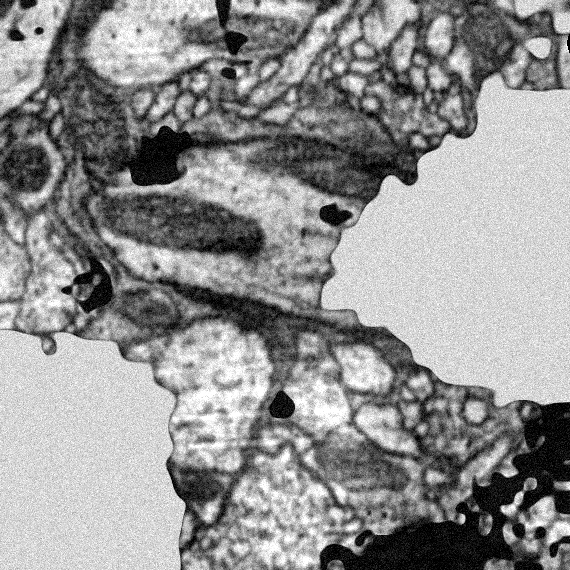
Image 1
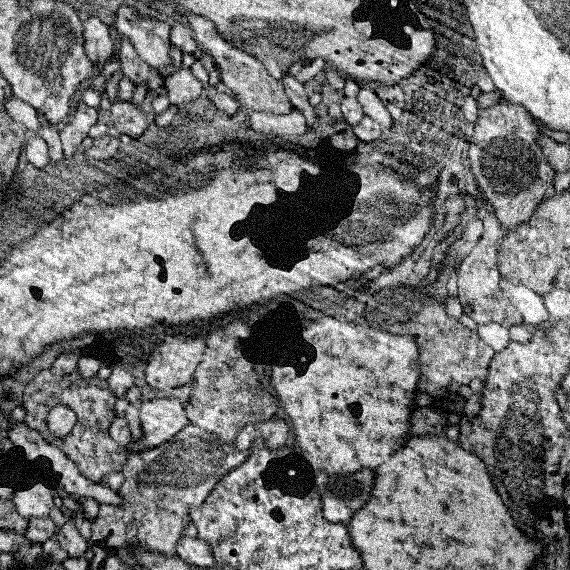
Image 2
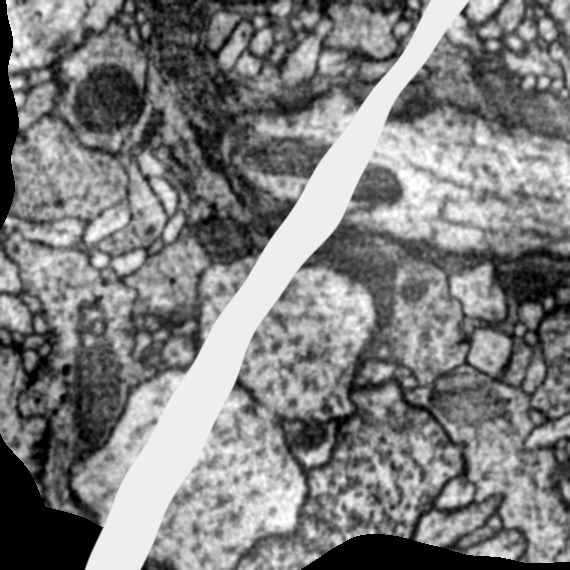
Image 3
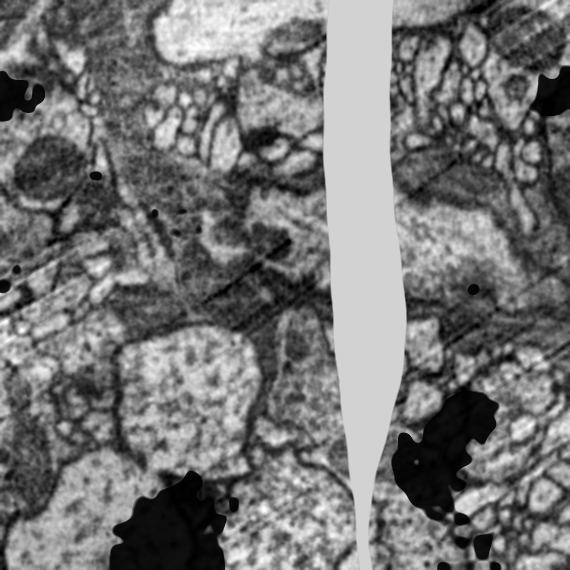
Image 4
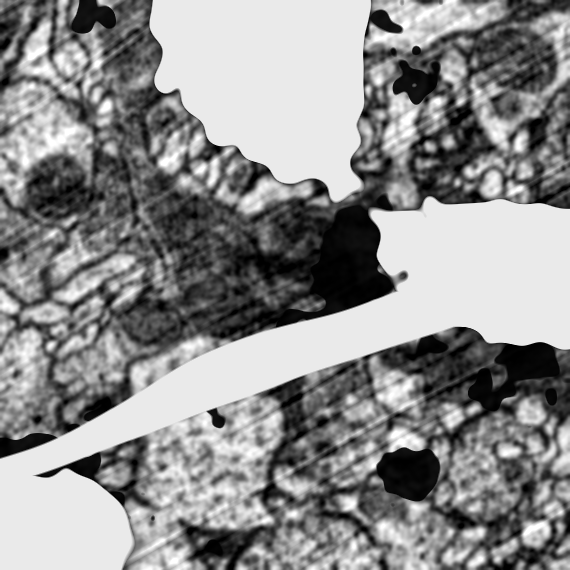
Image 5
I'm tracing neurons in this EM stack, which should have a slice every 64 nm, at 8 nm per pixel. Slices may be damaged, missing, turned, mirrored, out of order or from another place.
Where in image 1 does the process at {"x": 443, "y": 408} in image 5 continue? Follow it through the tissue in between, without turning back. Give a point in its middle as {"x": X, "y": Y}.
{"x": 420, "y": 383}

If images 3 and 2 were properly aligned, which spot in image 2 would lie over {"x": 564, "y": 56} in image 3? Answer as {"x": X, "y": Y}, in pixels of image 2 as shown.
{"x": 84, "y": 119}

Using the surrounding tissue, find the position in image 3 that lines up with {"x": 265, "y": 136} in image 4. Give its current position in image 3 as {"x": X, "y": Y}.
{"x": 345, "y": 65}

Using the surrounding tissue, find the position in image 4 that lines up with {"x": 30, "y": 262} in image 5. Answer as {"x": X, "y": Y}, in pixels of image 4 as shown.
{"x": 10, "y": 242}

